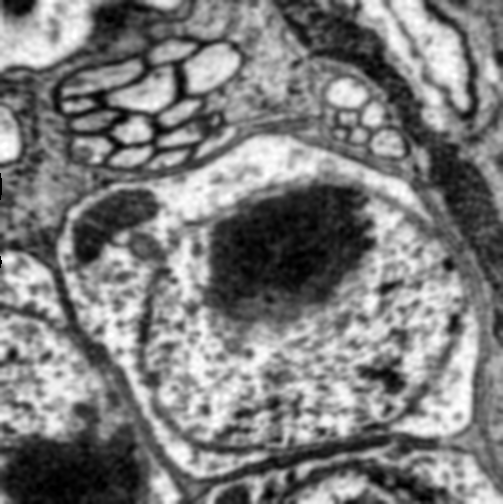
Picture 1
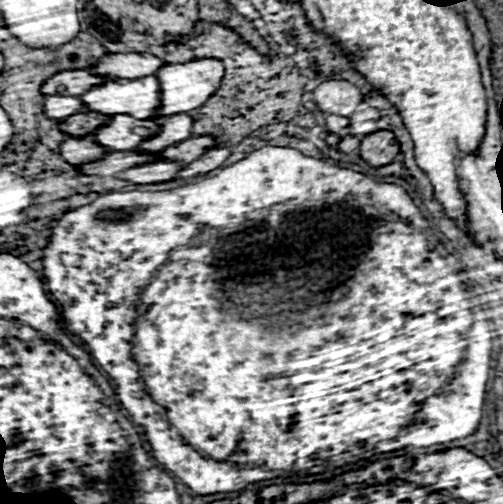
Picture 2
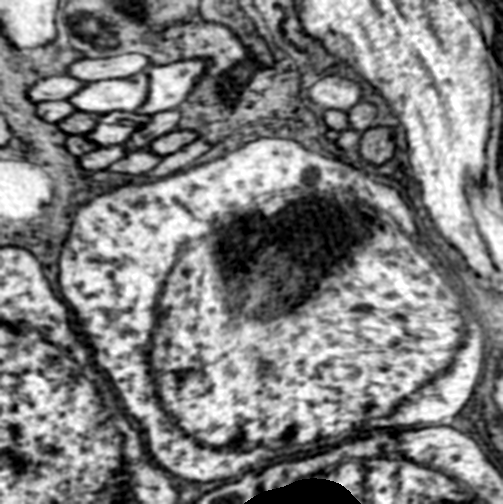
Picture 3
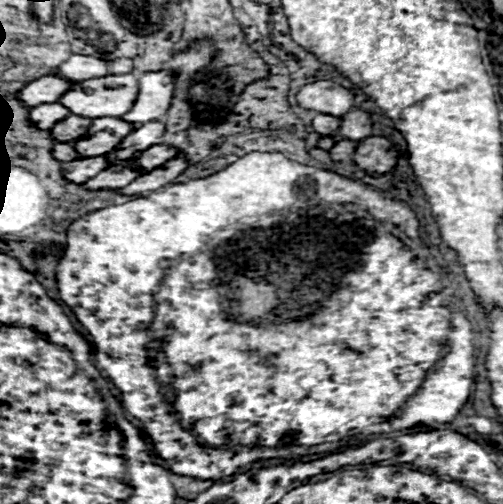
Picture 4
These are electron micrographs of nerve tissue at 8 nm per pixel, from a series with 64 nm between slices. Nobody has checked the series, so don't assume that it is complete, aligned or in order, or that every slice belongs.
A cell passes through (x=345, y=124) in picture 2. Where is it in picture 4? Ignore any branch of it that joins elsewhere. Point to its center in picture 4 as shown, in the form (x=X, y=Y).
(x=326, y=125)

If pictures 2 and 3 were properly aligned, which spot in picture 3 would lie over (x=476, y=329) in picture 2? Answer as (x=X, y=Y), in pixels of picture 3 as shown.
(x=475, y=339)

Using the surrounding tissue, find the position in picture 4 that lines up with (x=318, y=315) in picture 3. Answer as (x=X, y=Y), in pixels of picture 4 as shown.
(x=332, y=321)

